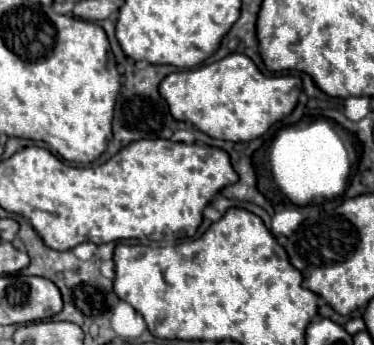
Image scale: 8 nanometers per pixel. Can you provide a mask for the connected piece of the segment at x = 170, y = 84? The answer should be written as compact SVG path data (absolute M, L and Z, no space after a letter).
M229 54L207 66L169 74L161 82L161 94L177 120L191 122L211 138L247 142L263 136L275 122L293 112L301 94L301 78L265 76L249 56Z

